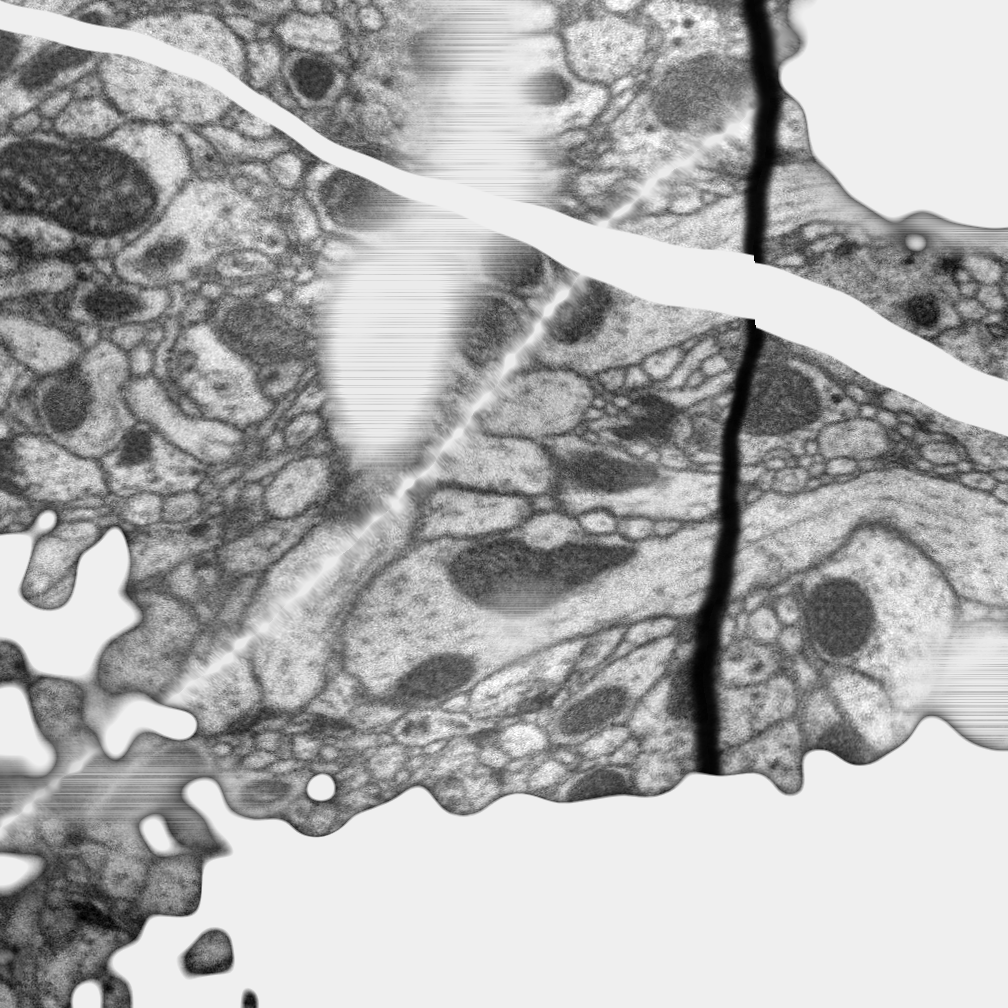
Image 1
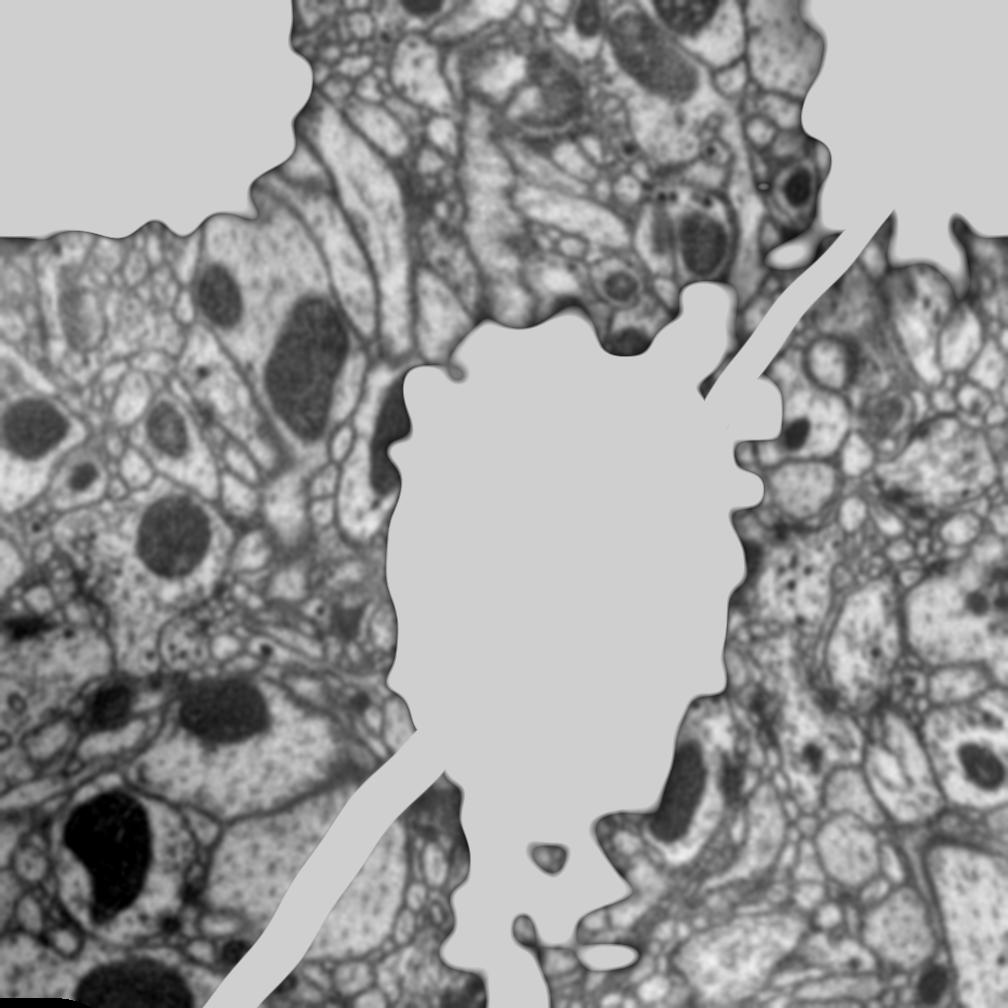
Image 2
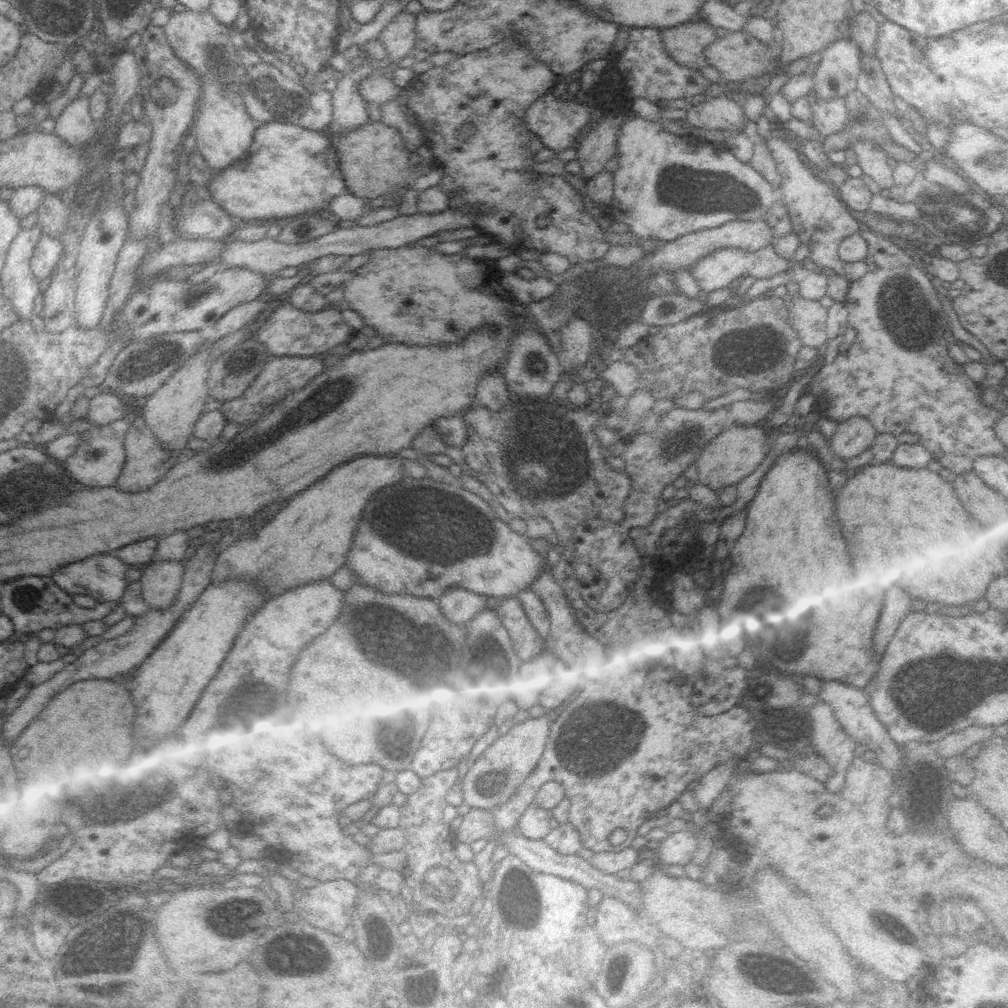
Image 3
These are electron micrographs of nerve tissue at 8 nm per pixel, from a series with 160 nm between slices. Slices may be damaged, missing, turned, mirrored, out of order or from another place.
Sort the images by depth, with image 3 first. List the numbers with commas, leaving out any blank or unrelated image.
3, 2, 1

